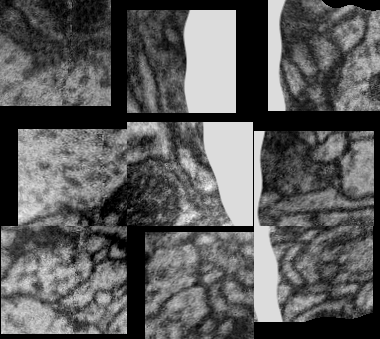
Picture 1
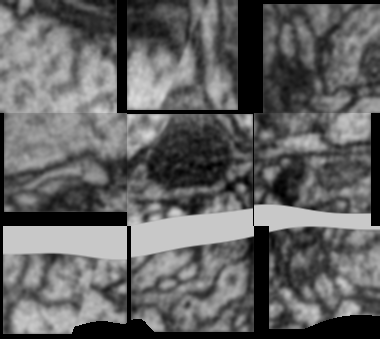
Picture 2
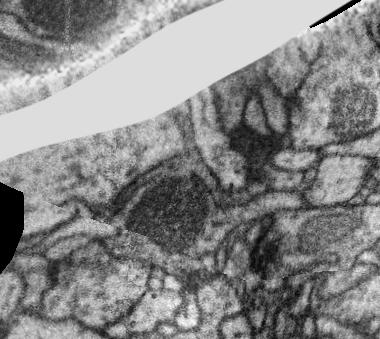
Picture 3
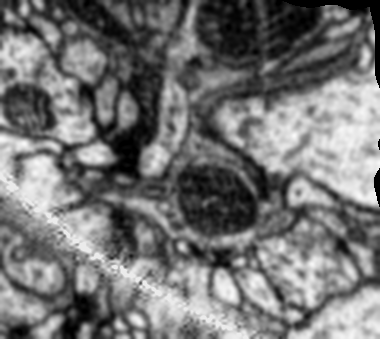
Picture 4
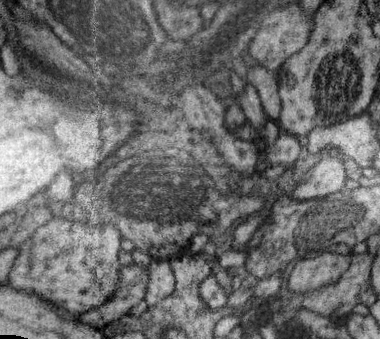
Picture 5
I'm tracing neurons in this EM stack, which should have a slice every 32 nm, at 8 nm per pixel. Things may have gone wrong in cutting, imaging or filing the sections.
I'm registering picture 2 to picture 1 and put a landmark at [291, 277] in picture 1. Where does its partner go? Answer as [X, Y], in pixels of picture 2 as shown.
[334, 278]

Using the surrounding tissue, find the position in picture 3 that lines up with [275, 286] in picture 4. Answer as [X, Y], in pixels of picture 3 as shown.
[135, 304]

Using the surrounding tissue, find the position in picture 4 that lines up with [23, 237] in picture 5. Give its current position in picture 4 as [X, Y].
[336, 230]

